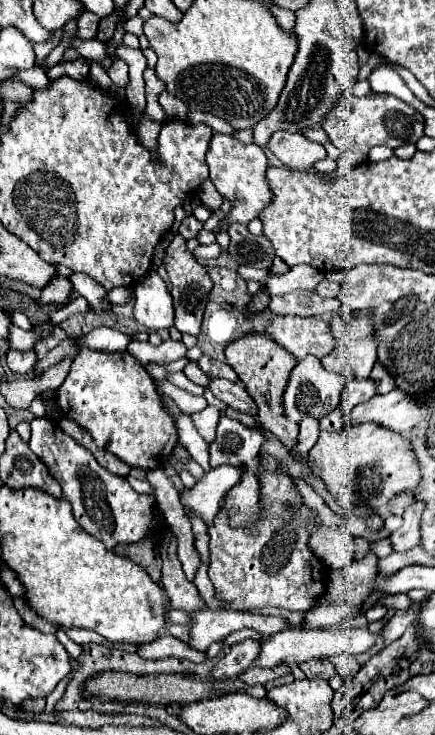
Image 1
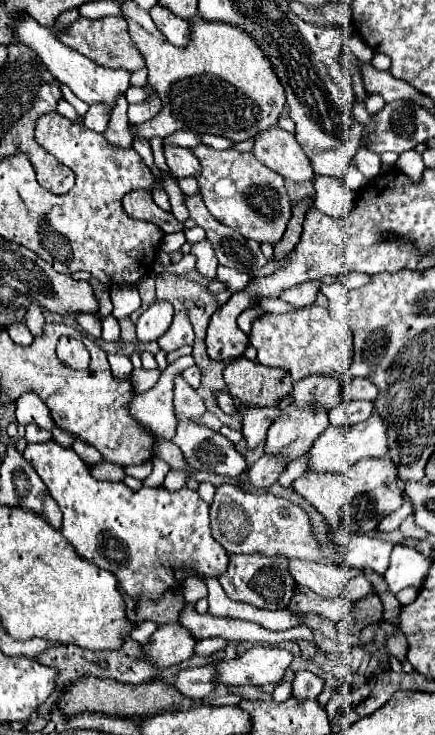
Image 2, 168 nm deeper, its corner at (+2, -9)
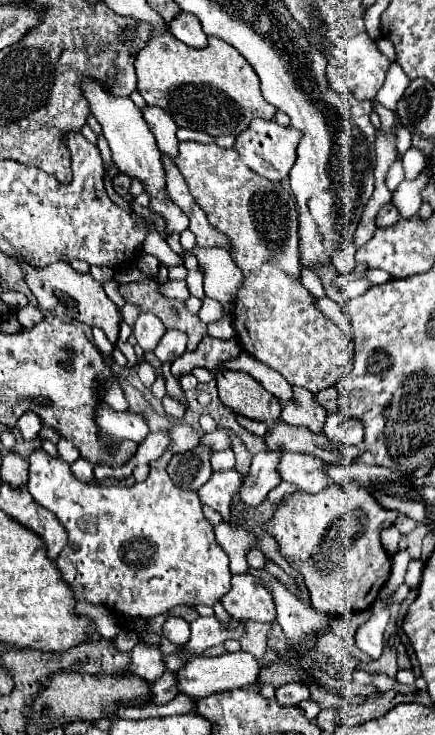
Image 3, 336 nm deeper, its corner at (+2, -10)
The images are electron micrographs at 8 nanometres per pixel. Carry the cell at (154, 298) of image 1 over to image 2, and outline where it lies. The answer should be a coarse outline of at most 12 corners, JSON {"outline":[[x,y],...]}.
{"outline":[[166,300],[150,304],[136,322],[140,342],[158,340],[174,308]]}

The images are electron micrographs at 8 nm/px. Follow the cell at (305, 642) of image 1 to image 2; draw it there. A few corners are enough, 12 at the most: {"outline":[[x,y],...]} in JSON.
{"outline":[[256,646],[216,662],[218,684],[278,684],[292,664],[284,648]]}

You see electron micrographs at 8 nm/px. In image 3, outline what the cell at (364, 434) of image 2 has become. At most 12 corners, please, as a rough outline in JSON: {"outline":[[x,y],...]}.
{"outline":[[284,453],[276,471],[300,491],[318,493],[330,483],[324,463]]}

